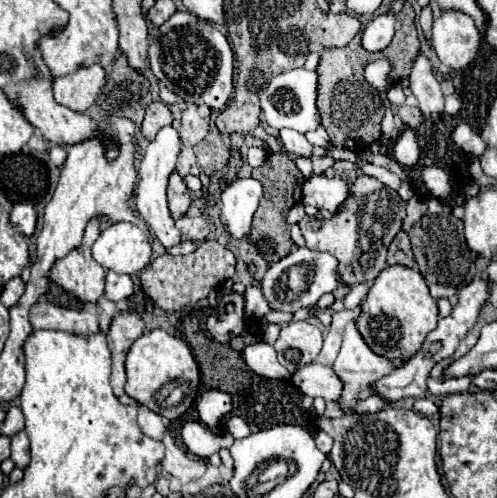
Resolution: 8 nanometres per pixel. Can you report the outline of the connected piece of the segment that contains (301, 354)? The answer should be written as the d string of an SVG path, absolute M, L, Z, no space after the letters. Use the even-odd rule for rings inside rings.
M308 320L290 322L280 330L274 348L278 352L278 360L292 372L310 364L318 356L322 348L322 332Z

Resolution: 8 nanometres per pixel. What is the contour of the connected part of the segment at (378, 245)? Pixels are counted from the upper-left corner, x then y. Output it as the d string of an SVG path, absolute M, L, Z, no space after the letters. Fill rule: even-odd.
M358 174L350 180L348 198L344 210L332 214L330 220L324 220L320 213L314 217L305 215L300 221L300 229L305 245L310 250L330 252L338 260L338 274L342 284L354 286L366 282L368 286L374 278L386 268L386 250L388 244L402 228L402 220L406 218L406 202L396 194L396 190L384 186L374 176ZM358 242L360 242L360 258L358 258Z

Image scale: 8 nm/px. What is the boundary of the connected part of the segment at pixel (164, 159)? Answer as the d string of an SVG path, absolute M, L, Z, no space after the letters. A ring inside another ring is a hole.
M166 126L162 128L156 138L148 144L146 152L144 152L144 158L142 158L142 164L140 164L140 170L138 170L138 186L136 186L136 210L140 214L140 218L152 228L152 232L156 234L156 238L168 248L168 246L174 246L178 244L182 238L180 238L180 230L174 226L174 220L170 216L170 210L168 210L168 202L166 202L166 186L168 186L168 178L170 174L176 170L176 158L180 154L180 148L182 148L182 142L180 142L180 136L176 132L176 128L172 126Z

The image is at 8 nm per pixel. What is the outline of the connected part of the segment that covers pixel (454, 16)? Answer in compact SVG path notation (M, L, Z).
M442 12L442 16L434 20L432 42L440 62L454 70L464 70L478 52L480 32L470 16L462 12Z

